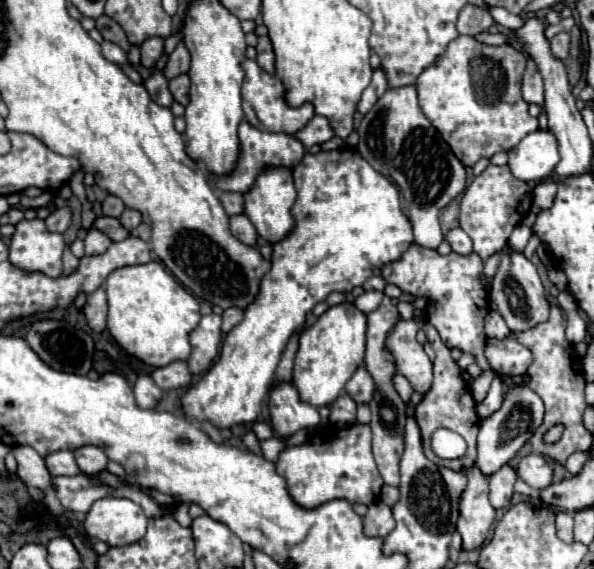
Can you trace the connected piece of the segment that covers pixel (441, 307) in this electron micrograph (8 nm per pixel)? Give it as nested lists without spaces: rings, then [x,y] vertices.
[[[411,245],[401,255],[401,259],[381,269],[387,283],[399,285],[401,291],[409,291],[411,295],[417,295],[417,297],[427,295],[429,301],[433,301],[433,327],[439,331],[443,343],[447,347],[455,347],[475,357],[475,363],[481,367],[481,375],[471,385],[473,397],[477,401],[481,401],[487,395],[489,385],[495,379],[495,373],[491,371],[483,355],[485,341],[487,341],[483,331],[483,319],[489,311],[489,295],[483,287],[481,271],[483,271],[483,261],[475,253],[457,255],[451,251],[449,255],[441,257],[437,251],[425,249],[421,245]]]

